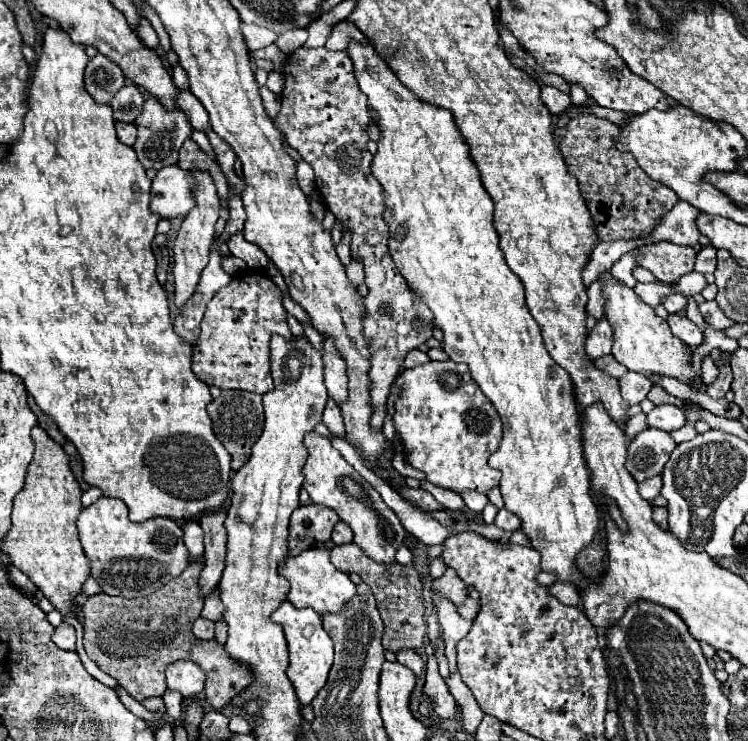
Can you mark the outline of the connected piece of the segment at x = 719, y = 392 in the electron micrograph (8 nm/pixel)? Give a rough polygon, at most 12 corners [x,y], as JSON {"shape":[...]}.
{"shape":[[726,365],[720,367],[716,383],[706,387],[712,399],[722,399],[730,391],[732,371]]}

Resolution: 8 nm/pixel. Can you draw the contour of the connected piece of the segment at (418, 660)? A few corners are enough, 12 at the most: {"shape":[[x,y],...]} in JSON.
{"shape":[[416,651],[396,653],[402,665],[422,675],[424,661]]}

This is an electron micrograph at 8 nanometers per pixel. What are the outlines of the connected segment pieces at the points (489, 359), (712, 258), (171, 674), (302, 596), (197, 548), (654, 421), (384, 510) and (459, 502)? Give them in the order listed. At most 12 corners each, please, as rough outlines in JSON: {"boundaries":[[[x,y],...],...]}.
{"boundaries":[[[372,39],[390,253],[496,407],[488,465],[556,581],[600,531],[568,371],[442,107]],[[712,245],[702,247],[696,255],[698,273],[714,273],[716,249]],[[192,661],[166,669],[170,691],[194,697],[204,689],[204,673]],[[324,547],[280,563],[286,599],[320,615],[342,613],[356,585]],[[196,521],[184,527],[190,563],[202,559],[202,531]],[[658,405],[648,415],[648,427],[676,431],[686,415],[676,405]],[[308,433],[312,503],[334,509],[372,561],[392,567],[406,531],[326,437]],[[420,481],[444,509],[456,511],[466,507],[458,493]]]}

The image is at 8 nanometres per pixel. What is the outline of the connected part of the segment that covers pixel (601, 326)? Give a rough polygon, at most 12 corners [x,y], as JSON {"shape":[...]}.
{"shape":[[602,319],[588,333],[584,351],[590,361],[608,355],[612,327]]}

